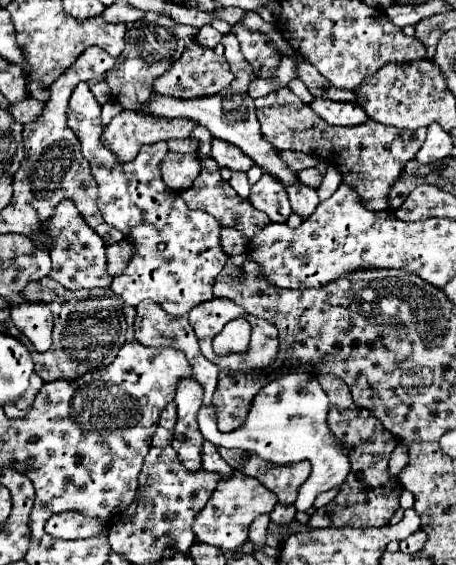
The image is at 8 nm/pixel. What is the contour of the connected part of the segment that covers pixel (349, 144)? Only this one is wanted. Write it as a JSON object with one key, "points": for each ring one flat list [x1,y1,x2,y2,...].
{"points":[[288,87,276,89,266,97,256,99,256,117,262,125,262,135,270,143,274,143,276,149,292,149,326,159,326,163,338,167,344,183,354,185,354,189,364,199,364,205,374,211,388,209,386,195,392,183,400,177,404,165,416,157,426,139,426,127,420,127,416,131,400,131,398,127,374,123,372,119,356,127,328,125]]}

